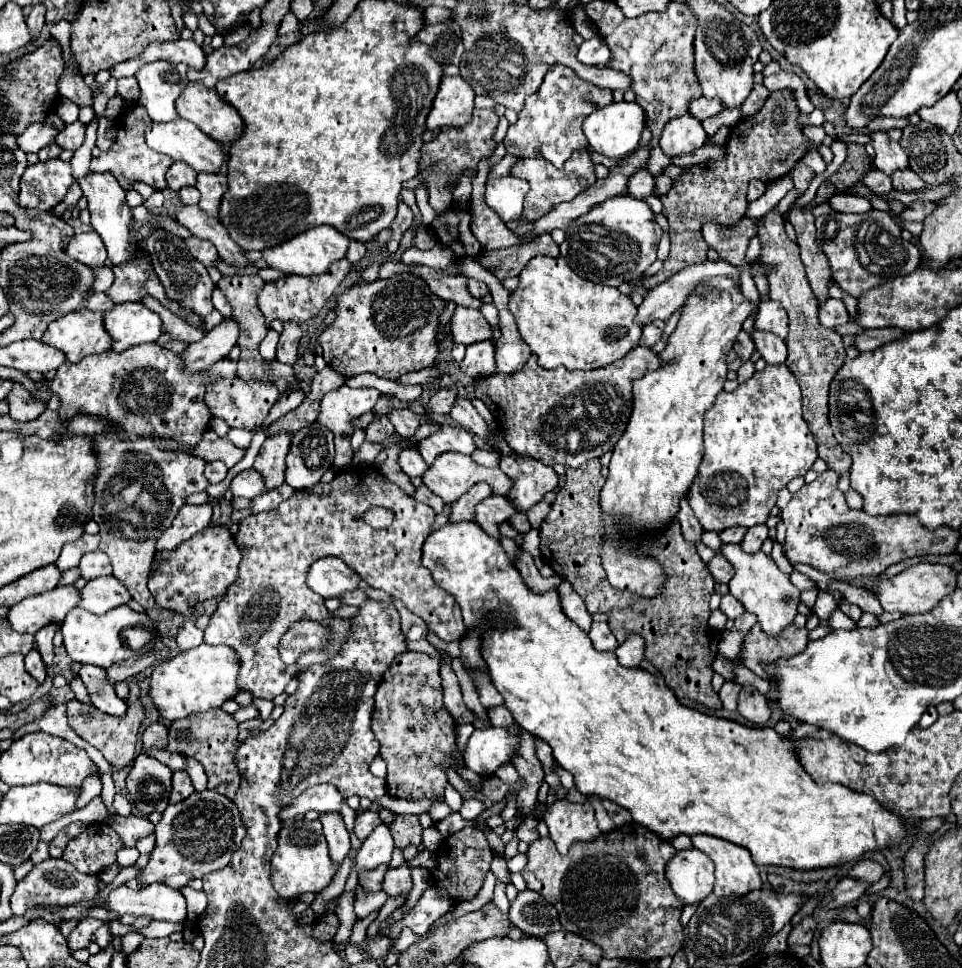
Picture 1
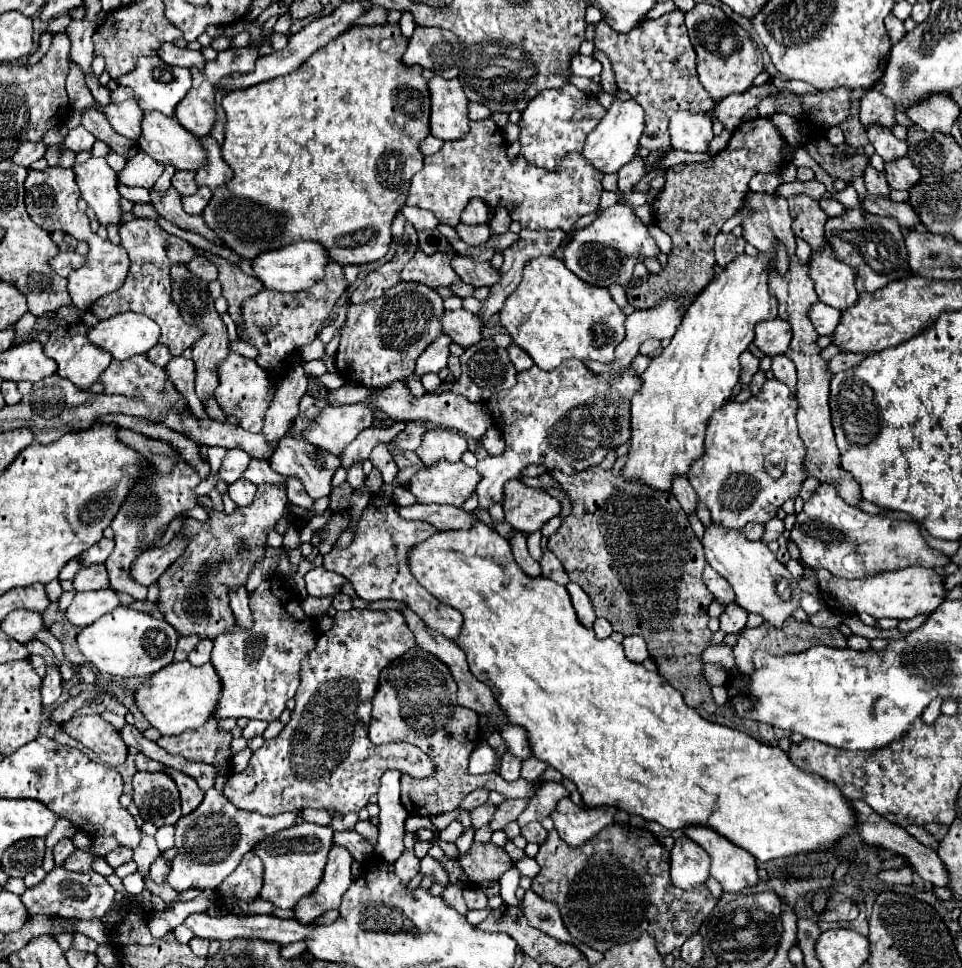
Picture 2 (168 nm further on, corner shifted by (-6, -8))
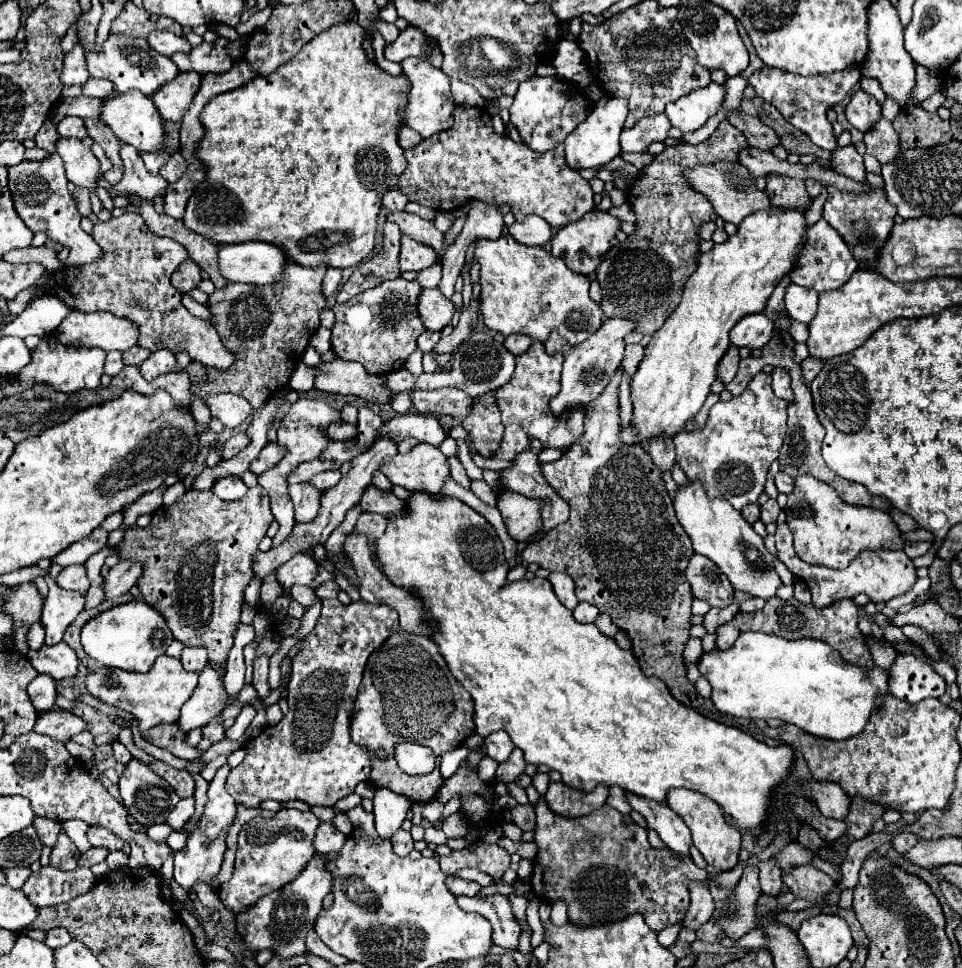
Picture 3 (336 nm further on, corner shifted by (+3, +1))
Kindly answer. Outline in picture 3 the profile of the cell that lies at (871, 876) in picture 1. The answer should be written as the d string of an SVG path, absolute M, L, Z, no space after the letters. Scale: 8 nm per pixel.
M897 834L895 836L895 840L893 840L893 848L897 850L897 852L901 852L901 854L905 854L909 848L913 848L917 842L921 842L923 838L921 836L917 836L917 834Z

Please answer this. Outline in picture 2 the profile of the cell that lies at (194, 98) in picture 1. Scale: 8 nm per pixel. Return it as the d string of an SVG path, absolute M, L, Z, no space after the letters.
M202 83L192 87L184 101L176 107L176 119L184 129L194 133L196 137L210 135L216 123L216 99L214 99L214 85Z

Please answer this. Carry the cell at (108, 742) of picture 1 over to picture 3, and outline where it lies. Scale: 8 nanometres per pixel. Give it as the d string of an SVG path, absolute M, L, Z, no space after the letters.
M49 710L49 712L39 714L33 730L37 734L51 736L57 742L67 742L71 736L83 732L85 728L87 728L87 724L79 716L75 716L67 710Z

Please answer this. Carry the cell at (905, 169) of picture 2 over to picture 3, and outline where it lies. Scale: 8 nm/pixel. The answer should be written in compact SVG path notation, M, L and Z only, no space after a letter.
M885 118L877 120L877 124L867 130L863 140L867 146L867 154L875 156L881 164L885 164L887 160L895 160L899 152L899 136L893 130L893 124Z

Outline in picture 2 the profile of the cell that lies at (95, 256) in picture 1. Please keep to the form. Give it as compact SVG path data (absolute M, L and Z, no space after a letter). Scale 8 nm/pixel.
M68 251L68 253L58 253L54 259L52 259L52 269L56 273L60 273L60 277L68 277L74 269L82 267L86 263L86 255L80 255L76 251Z

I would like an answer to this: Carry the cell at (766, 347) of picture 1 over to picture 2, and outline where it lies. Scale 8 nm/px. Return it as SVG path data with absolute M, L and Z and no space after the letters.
M784 353L772 357L772 373L788 387L796 387L796 367L792 365L792 359L788 359Z

